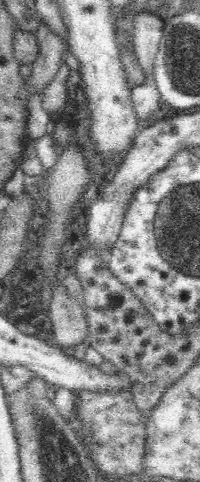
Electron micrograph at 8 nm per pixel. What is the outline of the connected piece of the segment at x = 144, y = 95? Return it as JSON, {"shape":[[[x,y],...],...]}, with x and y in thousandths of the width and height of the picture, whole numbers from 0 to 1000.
{"shape":[[[765,151],[730,156],[710,174],[660,183],[655,201],[705,266],[800,241],[800,212],[810,203],[790,180],[780,180]]]}

